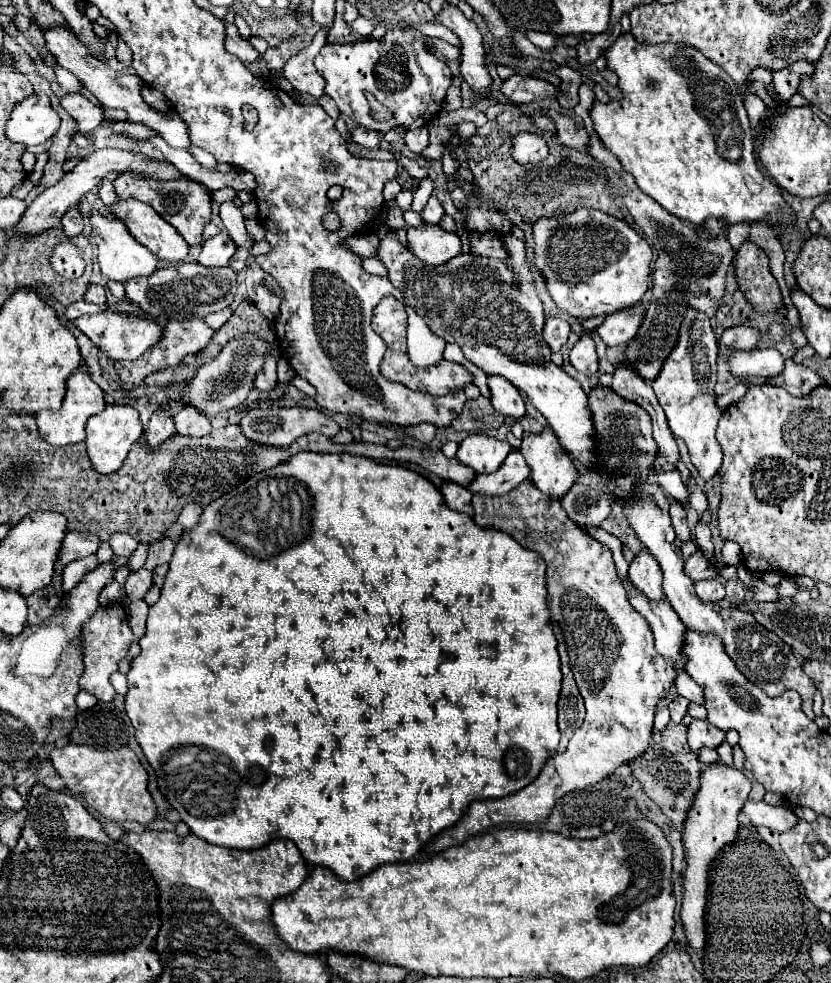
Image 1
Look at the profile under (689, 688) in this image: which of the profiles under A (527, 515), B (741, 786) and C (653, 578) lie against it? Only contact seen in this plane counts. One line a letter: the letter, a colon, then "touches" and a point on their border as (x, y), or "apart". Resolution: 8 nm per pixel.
A: touches (674, 676)
B: apart
C: apart

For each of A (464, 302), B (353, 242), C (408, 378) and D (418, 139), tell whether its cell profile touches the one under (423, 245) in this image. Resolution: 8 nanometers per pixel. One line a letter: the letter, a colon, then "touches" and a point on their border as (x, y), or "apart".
A: touches (427, 263)
B: apart
C: apart
D: apart

